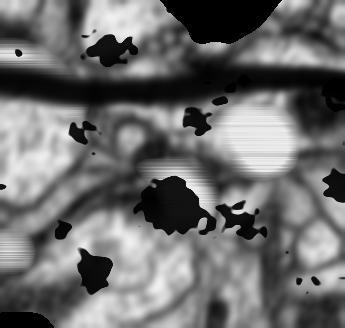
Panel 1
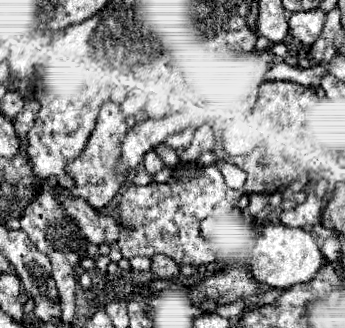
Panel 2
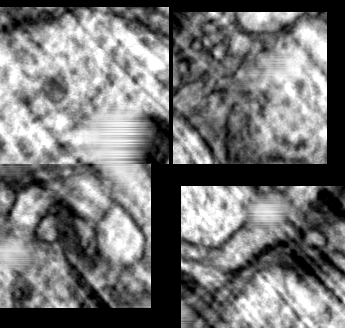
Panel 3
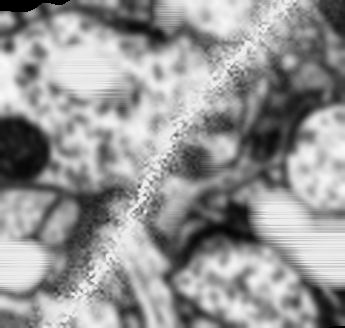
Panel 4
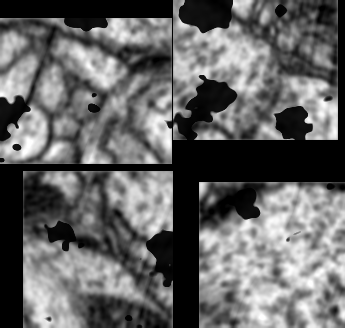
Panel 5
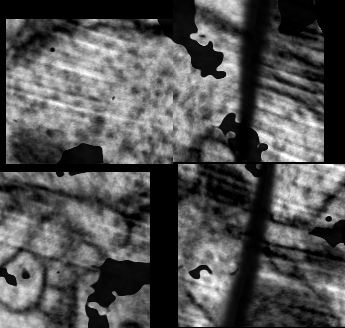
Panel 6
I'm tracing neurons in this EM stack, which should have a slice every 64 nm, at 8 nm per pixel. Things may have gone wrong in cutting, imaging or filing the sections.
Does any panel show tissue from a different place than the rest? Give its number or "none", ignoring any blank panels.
2

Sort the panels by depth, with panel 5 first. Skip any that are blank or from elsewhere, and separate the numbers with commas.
5, 6, 1, 3, 4

